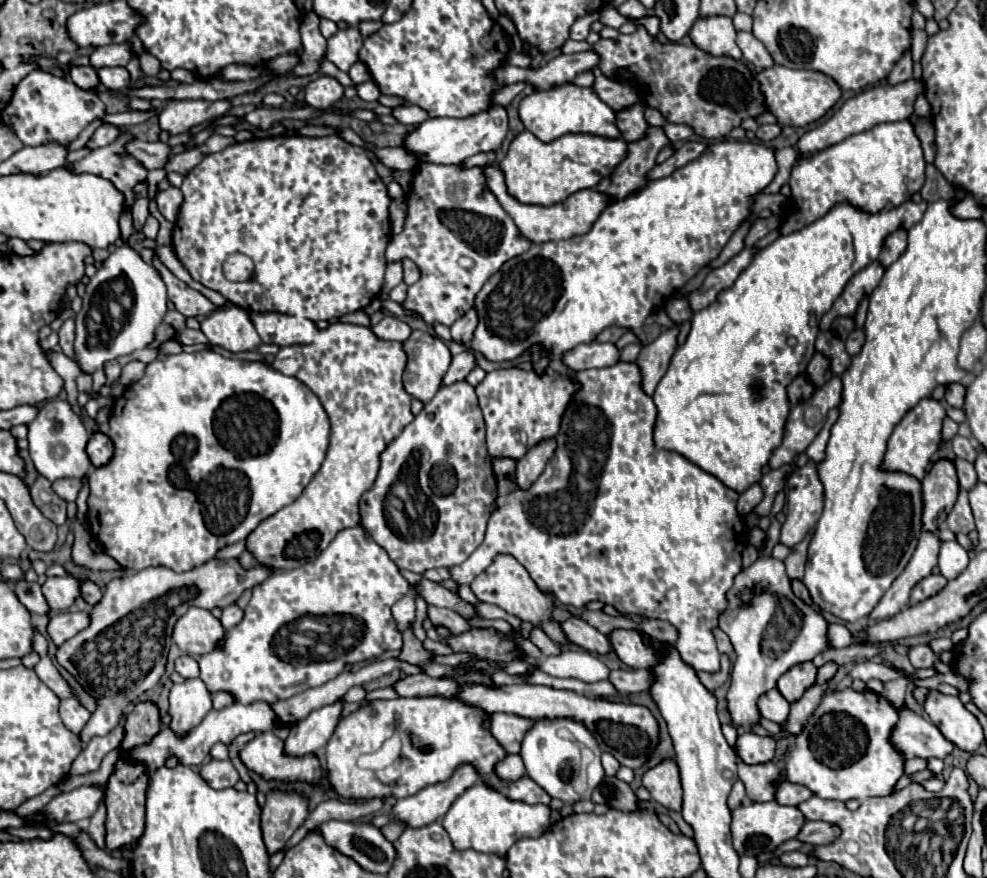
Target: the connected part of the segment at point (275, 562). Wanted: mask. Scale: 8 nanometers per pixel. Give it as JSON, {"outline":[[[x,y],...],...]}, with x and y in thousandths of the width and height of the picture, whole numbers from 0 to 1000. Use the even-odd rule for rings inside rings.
{"outline":[[[347,367],[334,369],[332,374],[320,380],[316,392],[284,396],[274,417],[280,424],[298,428],[304,435],[308,435],[322,451],[324,460],[328,462],[334,476],[334,506],[324,535],[318,540],[318,544],[308,556],[304,567],[284,579],[280,588],[272,588],[272,592],[265,592],[259,599],[259,604],[255,604],[249,613],[249,626],[257,633],[257,638],[263,645],[274,647],[276,651],[284,651],[284,649],[298,649],[310,642],[312,638],[318,638],[338,615],[338,610],[344,604],[361,599],[365,595],[363,569],[371,558],[375,558],[383,540],[385,515],[407,492],[411,483],[417,481],[419,474],[415,469],[417,453],[411,449],[407,440],[407,424],[411,419],[411,403],[407,399],[407,392],[385,387],[371,371],[347,369]]]}

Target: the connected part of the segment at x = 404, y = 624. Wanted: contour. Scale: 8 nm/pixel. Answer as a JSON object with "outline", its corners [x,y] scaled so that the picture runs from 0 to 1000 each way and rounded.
{"outline":[[[411,677],[407,683],[403,683],[397,690],[397,704],[401,706],[401,715],[405,715],[405,720],[415,715],[415,711],[421,704],[421,688],[419,688],[419,679],[417,677]]]}

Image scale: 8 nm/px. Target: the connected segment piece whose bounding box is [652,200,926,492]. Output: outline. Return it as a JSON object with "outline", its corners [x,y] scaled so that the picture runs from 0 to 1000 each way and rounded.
{"outline":[[[916,230],[914,235],[910,237],[898,237],[890,244],[879,244],[879,241],[873,241],[861,232],[847,232],[837,246],[833,246],[831,251],[823,253],[821,257],[809,262],[809,264],[802,264],[798,269],[790,269],[788,273],[784,273],[780,280],[776,280],[774,285],[766,287],[764,294],[762,294],[762,301],[748,314],[748,319],[736,328],[734,333],[729,333],[729,337],[725,339],[723,346],[719,346],[717,351],[705,355],[701,360],[701,374],[699,374],[699,380],[695,385],[695,390],[691,394],[685,396],[681,410],[679,410],[679,417],[677,417],[677,424],[671,428],[669,437],[665,440],[665,446],[661,449],[661,456],[667,465],[667,474],[665,474],[665,483],[663,483],[663,508],[665,510],[673,510],[673,513],[681,513],[681,515],[687,515],[691,517],[693,522],[697,522],[699,526],[703,526],[705,531],[709,531],[711,535],[715,535],[717,540],[723,540],[727,547],[732,547],[738,556],[746,558],[746,560],[754,560],[758,554],[762,554],[764,549],[768,549],[772,544],[772,533],[774,528],[778,528],[780,519],[782,519],[782,510],[786,510],[786,506],[790,506],[790,497],[794,494],[794,478],[798,478],[798,469],[800,469],[800,460],[798,460],[798,451],[796,451],[796,440],[811,426],[817,424],[817,417],[821,412],[821,408],[825,405],[825,385],[821,380],[821,360],[825,358],[827,364],[831,364],[831,360],[835,355],[839,355],[839,351],[843,351],[843,344],[851,337],[851,333],[855,330],[857,321],[867,312],[871,310],[873,305],[877,305],[881,298],[886,298],[894,285],[894,278],[896,278],[896,271],[910,262],[910,260],[922,260],[926,257],[934,244],[938,239],[938,230]]]}

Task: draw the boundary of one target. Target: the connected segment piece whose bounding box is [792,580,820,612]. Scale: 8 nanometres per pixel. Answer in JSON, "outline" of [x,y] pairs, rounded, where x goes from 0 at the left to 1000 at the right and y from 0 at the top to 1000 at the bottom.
{"outline":[[[802,661],[802,672],[804,672],[804,677],[806,677],[806,679],[811,679],[811,683],[815,683],[819,690],[823,690],[823,692],[827,692],[827,697],[831,697],[831,692],[829,692],[827,688],[823,688],[821,677],[819,677],[817,667],[815,667],[811,661]]]}

